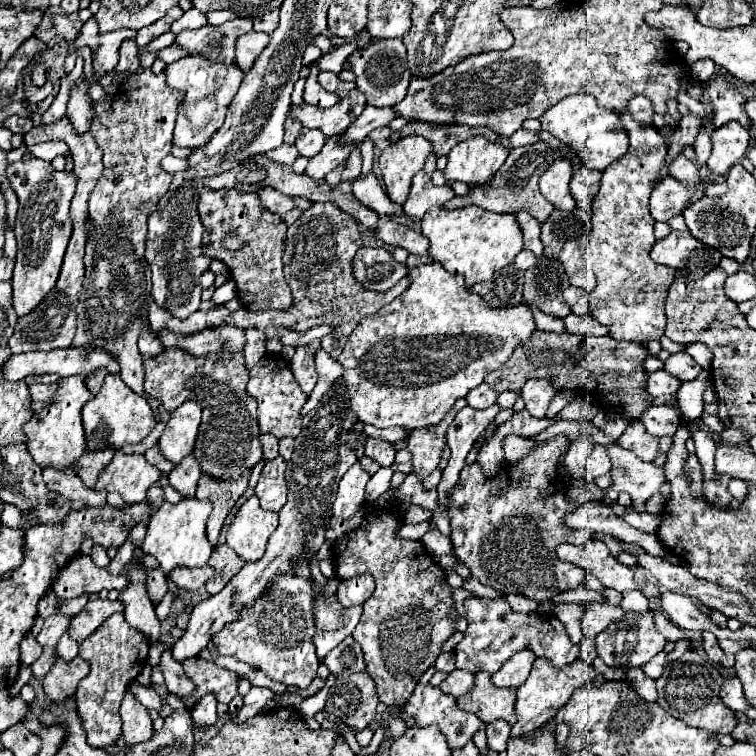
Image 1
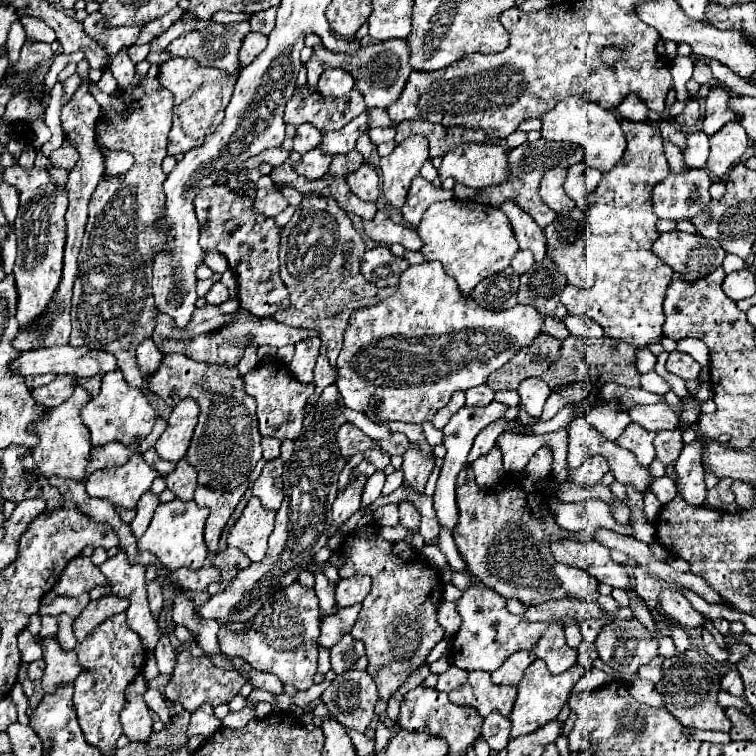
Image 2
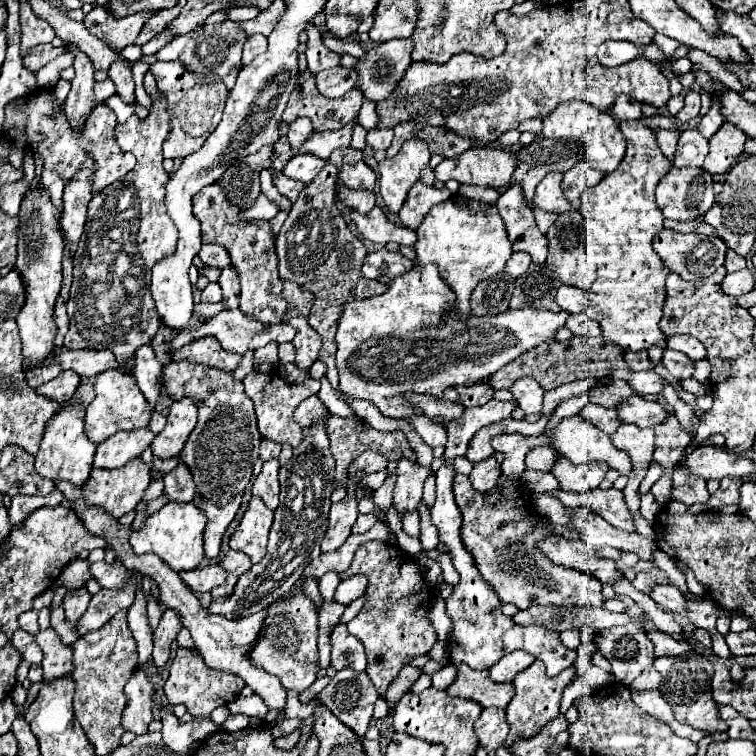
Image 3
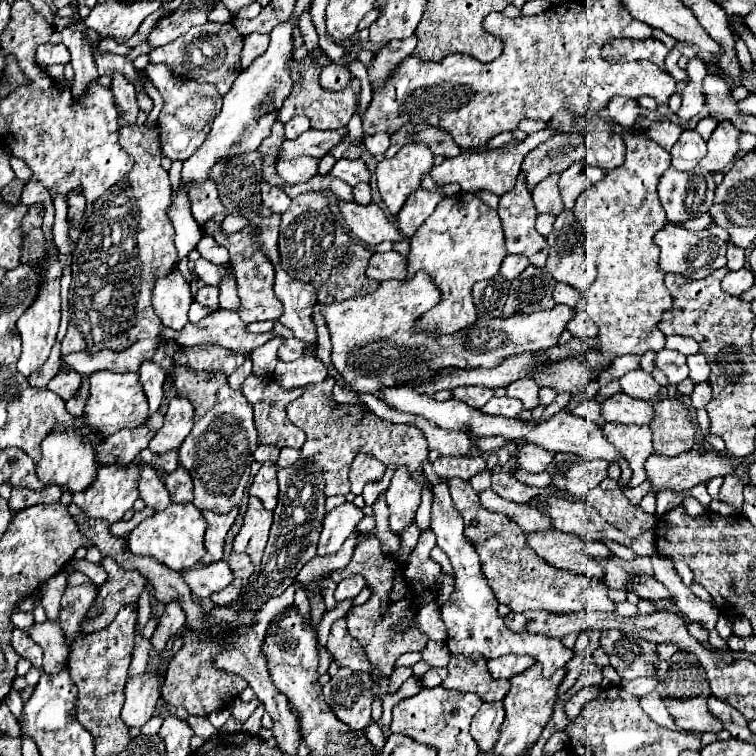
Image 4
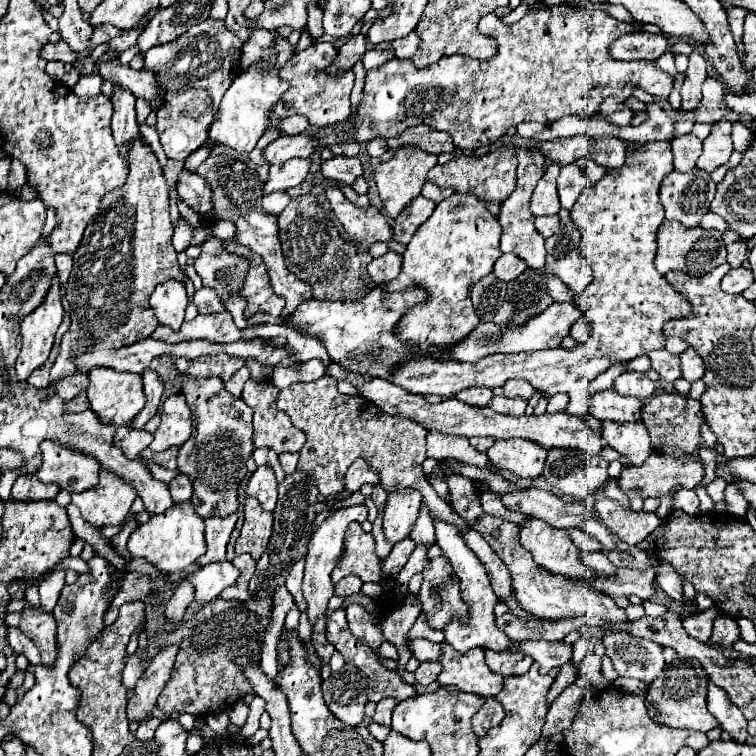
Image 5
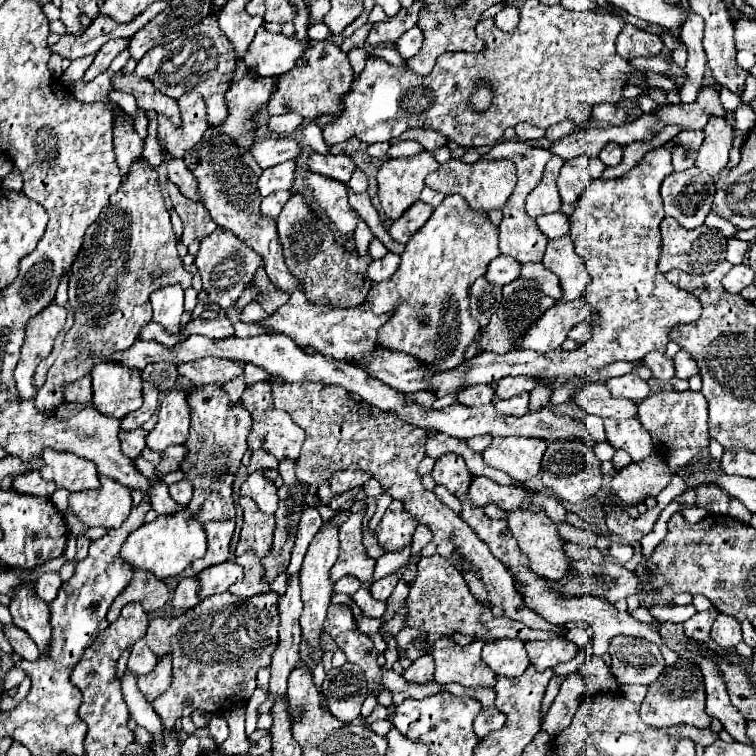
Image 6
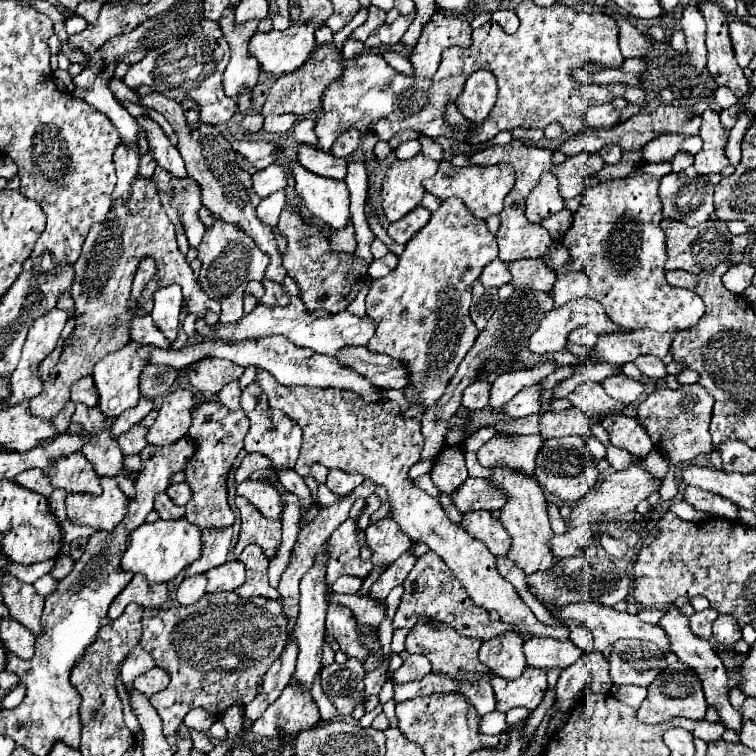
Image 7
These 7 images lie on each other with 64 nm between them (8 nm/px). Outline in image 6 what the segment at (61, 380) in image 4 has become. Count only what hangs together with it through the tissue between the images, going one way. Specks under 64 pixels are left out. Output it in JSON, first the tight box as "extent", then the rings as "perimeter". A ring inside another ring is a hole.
{"extent":[64,376,90,404],"perimeter":[[[82,376],[80,380],[72,382],[72,384],[66,384],[64,386],[64,400],[66,402],[84,402],[84,404],[90,404],[90,376]]]}

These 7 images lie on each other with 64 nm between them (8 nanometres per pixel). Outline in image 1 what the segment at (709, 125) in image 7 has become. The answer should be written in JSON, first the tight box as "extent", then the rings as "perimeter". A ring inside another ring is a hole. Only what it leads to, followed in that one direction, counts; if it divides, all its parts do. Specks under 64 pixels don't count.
{"extent":[708,122,750,176],"perimeter":[[[728,122],[712,132],[712,142],[714,142],[714,148],[708,160],[708,168],[714,174],[724,176],[746,154],[750,144],[750,134],[744,126],[736,122]]]}

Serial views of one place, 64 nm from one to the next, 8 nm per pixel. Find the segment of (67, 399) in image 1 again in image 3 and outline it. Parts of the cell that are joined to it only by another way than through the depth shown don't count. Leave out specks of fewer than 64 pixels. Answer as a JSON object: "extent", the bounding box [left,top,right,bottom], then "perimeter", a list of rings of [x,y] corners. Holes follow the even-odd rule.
{"extent":[36,404,94,486],"perimeter":[[[64,404],[52,420],[48,420],[44,428],[44,436],[40,442],[40,450],[36,454],[36,472],[48,480],[68,480],[76,486],[84,486],[92,472],[94,460],[94,444],[84,432],[84,406],[80,404]]]}

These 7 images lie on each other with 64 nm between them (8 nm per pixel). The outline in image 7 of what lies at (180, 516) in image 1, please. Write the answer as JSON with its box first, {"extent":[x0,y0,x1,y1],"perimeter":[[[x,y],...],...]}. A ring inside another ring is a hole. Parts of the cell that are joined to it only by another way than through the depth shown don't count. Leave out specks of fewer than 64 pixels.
{"extent":[122,518,202,582],"perimeter":[[[186,518],[156,520],[142,524],[128,536],[128,546],[122,556],[122,568],[134,574],[144,574],[148,582],[168,582],[176,578],[186,566],[190,566],[202,554],[202,530],[190,524]]]}

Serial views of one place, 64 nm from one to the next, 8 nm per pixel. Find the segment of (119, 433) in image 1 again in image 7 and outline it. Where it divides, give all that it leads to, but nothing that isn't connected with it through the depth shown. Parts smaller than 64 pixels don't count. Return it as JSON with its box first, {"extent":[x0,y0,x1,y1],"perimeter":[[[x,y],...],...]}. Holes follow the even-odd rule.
{"extent":[92,342,144,416],"perimeter":[[[130,342],[128,346],[124,346],[122,350],[108,354],[106,358],[102,358],[92,372],[94,378],[94,386],[98,390],[98,408],[106,414],[106,416],[120,416],[124,410],[134,408],[140,400],[140,388],[138,388],[138,376],[144,368],[144,352],[136,352],[136,348],[140,348],[142,344]]]}

